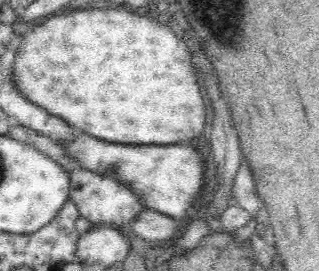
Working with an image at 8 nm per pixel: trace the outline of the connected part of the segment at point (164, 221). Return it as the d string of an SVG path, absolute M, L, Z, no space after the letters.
M150 209L141 212L130 224L134 235L152 245L173 242L179 235L179 221Z

